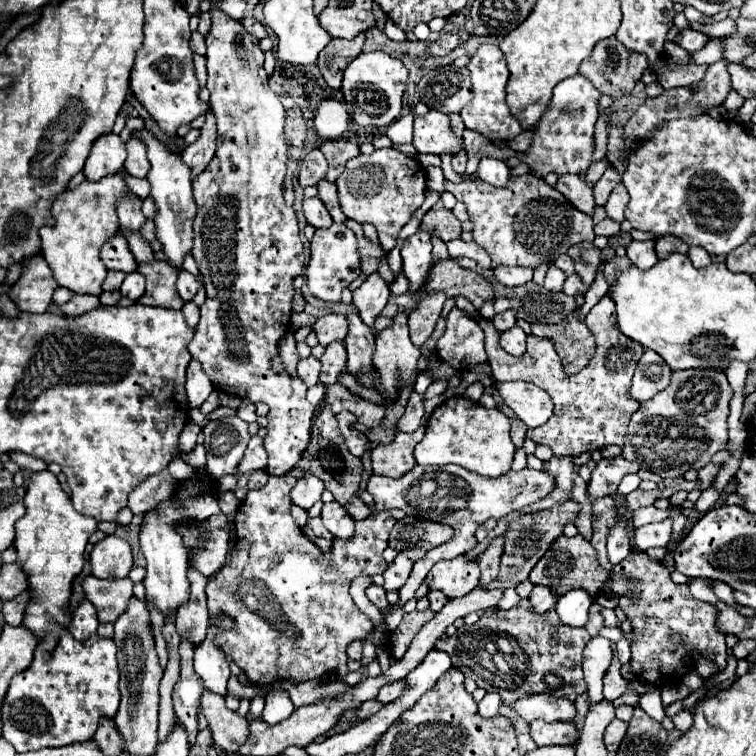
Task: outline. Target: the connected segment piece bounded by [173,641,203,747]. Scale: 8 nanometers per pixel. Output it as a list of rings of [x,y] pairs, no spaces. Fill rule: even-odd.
[[[181,641],[179,655],[181,655],[181,677],[173,689],[173,709],[175,709],[177,721],[185,727],[189,735],[189,747],[193,747],[195,737],[199,733],[197,707],[199,707],[201,693],[203,693],[203,681],[195,677],[191,645],[185,645],[185,641]]]

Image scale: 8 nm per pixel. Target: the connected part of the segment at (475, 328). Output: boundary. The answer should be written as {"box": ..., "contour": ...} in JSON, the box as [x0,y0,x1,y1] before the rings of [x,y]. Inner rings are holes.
{"box":[437,307,487,371],"contour":[[[453,307],[445,321],[445,333],[437,341],[439,359],[459,371],[471,365],[487,363],[487,353],[483,347],[485,335],[477,321],[459,307]]]}

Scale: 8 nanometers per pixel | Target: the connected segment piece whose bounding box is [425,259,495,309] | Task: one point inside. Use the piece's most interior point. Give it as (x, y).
(450, 276)

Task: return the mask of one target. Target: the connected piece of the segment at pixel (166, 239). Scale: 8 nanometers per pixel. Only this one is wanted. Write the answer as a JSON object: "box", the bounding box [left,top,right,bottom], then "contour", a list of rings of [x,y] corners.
{"box":[131,129,197,271],"contour":[[[147,129],[141,131],[133,131],[131,135],[139,137],[143,141],[143,145],[147,147],[147,159],[151,163],[151,171],[147,175],[147,181],[151,185],[149,197],[155,203],[155,235],[157,241],[161,243],[161,251],[165,253],[167,263],[177,269],[183,271],[183,259],[185,255],[191,251],[193,247],[193,219],[197,215],[197,205],[193,199],[193,189],[191,189],[191,169],[181,161],[181,157],[169,153],[169,149],[155,139],[155,135]]]}

